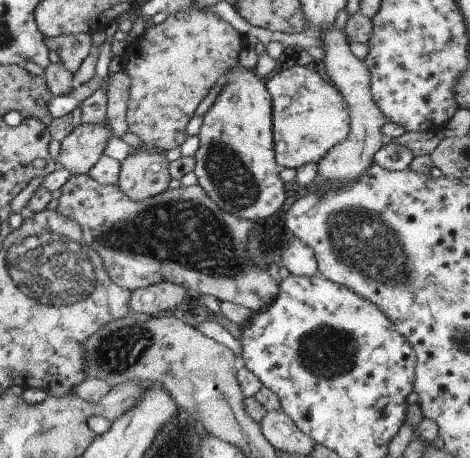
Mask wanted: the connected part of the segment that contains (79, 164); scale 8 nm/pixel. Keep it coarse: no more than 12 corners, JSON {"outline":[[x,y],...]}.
{"outline":[[108,122],[81,124],[60,142],[58,162],[86,175],[104,154]]}

